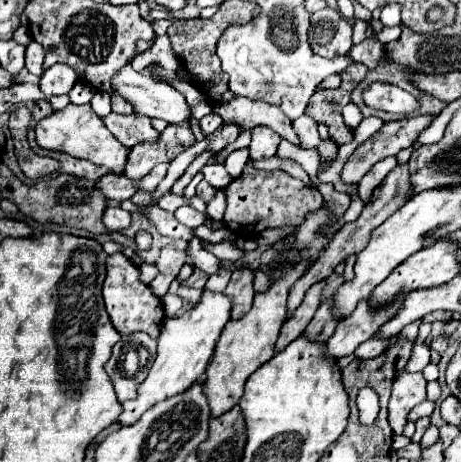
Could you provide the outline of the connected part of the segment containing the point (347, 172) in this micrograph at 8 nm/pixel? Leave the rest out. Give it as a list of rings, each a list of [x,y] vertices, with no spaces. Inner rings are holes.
[[[415,115],[405,117],[399,121],[385,123],[379,133],[375,133],[371,139],[361,143],[347,165],[341,171],[341,179],[347,185],[359,183],[359,179],[381,159],[389,155],[397,155],[401,149],[411,147],[411,143],[417,139],[417,135],[431,123],[433,117],[429,115]]]

